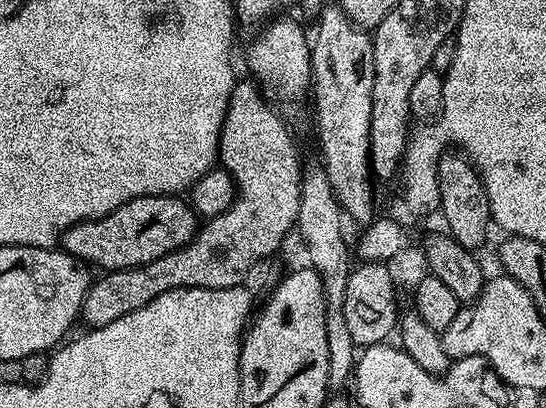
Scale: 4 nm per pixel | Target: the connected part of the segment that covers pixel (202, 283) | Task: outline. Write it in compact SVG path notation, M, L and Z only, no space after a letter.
M246 79L246 81L238 80L233 86L233 94L229 100L229 106L227 107L227 115L225 116L225 122L221 128L221 141L217 145L217 155L219 158L220 168L226 169L226 171L232 175L233 183L235 186L235 196L233 202L227 207L227 211L223 211L217 217L208 218L198 228L197 233L191 238L186 245L181 249L171 251L167 255L163 255L159 259L155 259L151 263L146 265L140 265L139 267L131 267L130 269L115 269L112 271L105 271L100 274L101 278L94 280L90 284L87 295L83 299L83 307L81 308L80 320L86 321L90 330L101 329L107 323L115 323L115 319L123 319L123 315L127 315L131 311L139 311L139 307L147 307L147 303L151 303L151 299L155 299L159 295L163 295L167 291L172 289L226 289L227 287L235 287L242 284L246 279L245 276L256 267L257 261L261 261L264 257L269 257L281 244L285 241L285 236L288 233L294 232L297 216L299 215L299 191L301 190L301 171L303 168L303 160L301 161L301 153L297 150L297 141L293 138L293 133L288 129L286 118L282 117L280 112L267 100L264 92L252 80Z

